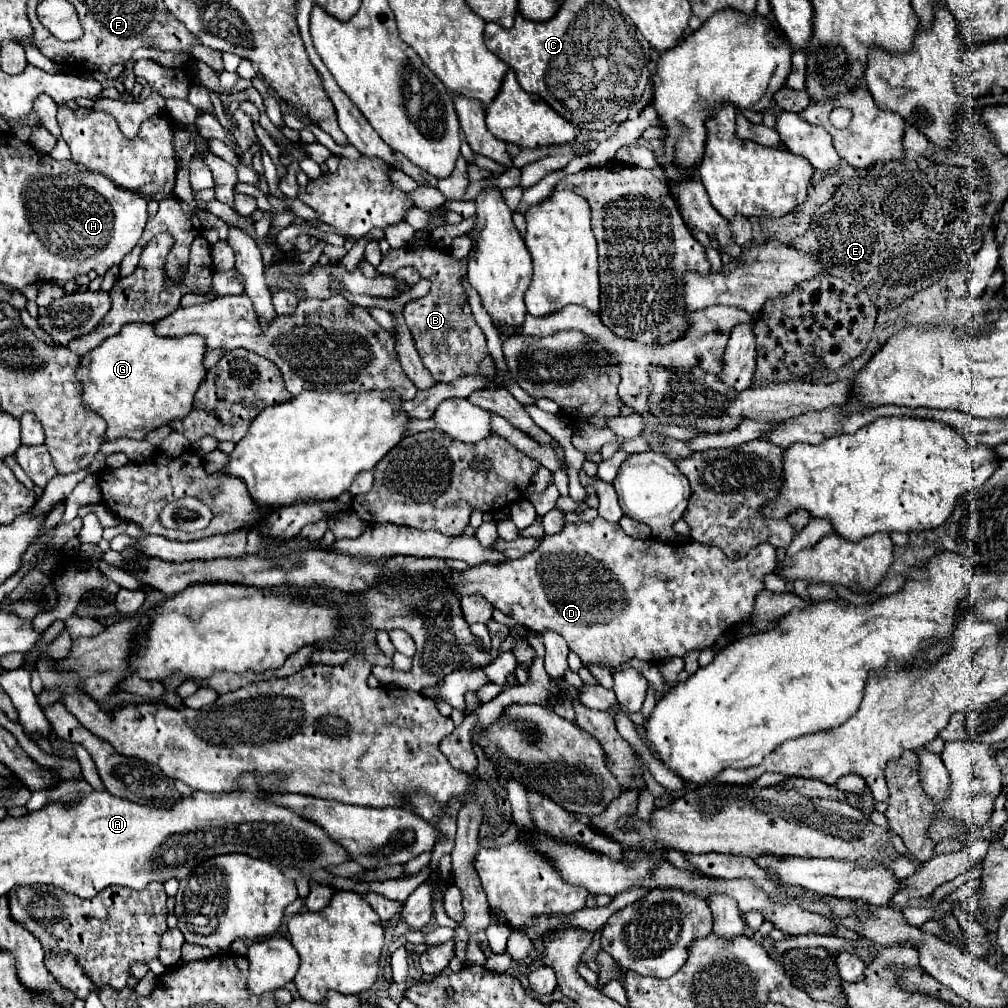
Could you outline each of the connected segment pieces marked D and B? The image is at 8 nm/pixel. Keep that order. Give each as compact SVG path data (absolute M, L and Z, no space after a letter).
M596 518L592 522L574 522L574 524L568 524L564 528L564 532L560 532L558 536L544 536L542 538L542 544L518 558L518 560L506 560L502 562L500 566L474 566L474 568L466 568L462 572L440 572L438 570L438 576L444 576L448 580L448 586L460 594L460 596L472 596L472 594L478 594L482 598L486 598L494 608L502 610L504 614L508 614L510 618L518 620L520 624L524 624L528 630L532 632L546 632L546 630L552 630L552 632L558 632L560 636L564 636L568 648L580 656L582 664L584 666L590 666L590 664L600 664L608 670L614 670L618 664L622 662L628 662L632 658L638 658L638 660L646 660L646 662L660 662L664 658L670 658L670 656L684 656L686 652L690 650L704 650L708 646L712 646L720 636L728 634L732 628L736 628L738 624L742 624L744 620L748 622L750 616L752 616L752 604L758 596L760 590L764 590L764 582L762 578L770 572L774 572L774 566L776 566L776 550L770 546L770 544L758 544L758 548L754 548L748 556L740 558L740 560L728 560L720 548L716 546L708 546L708 544L700 544L700 542L694 542L694 540L686 540L682 544L664 544L664 542L658 542L658 540L638 540L638 538L632 538L628 536L620 524L612 524L612 522L606 522L604 518Z
M422 244L412 248L396 248L396 250L390 248L382 256L382 262L378 264L376 270L380 274L390 276L402 266L416 268L422 278L432 282L430 300L410 300L404 306L404 318L414 336L422 364L430 370L434 380L452 382L466 374L482 374L494 378L496 374L494 360L486 350L484 332L476 324L470 312L468 294L462 288L462 280L466 278L468 272L468 260L456 260L452 258L450 250L442 250L436 244Z

